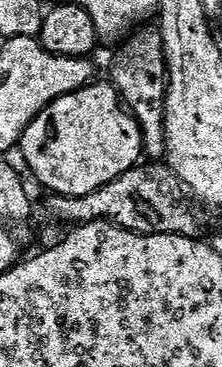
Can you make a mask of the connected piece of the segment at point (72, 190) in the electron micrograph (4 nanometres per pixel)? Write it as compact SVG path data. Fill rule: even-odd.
M91 82L45 108L22 135L20 153L30 172L56 196L92 194L143 159L142 130L113 83Z

